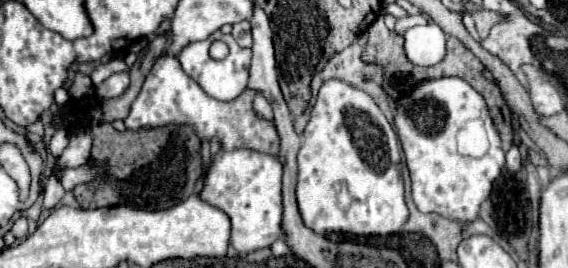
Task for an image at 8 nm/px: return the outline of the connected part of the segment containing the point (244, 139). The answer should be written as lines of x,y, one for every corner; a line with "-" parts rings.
161,56
153,64
151,72
147,74
147,80
141,88
141,94
131,106
131,114
125,120
125,126
129,130
139,130
143,126
167,126
167,124
189,124
197,132
201,140
217,136
221,140
221,146
231,150
239,146
247,146
257,152
265,152
271,156
277,156
279,152
279,136
271,122
259,118
251,104
253,104
253,90
245,90
239,98
233,102
217,102
215,98
207,96
199,84
195,84
181,68
177,58

